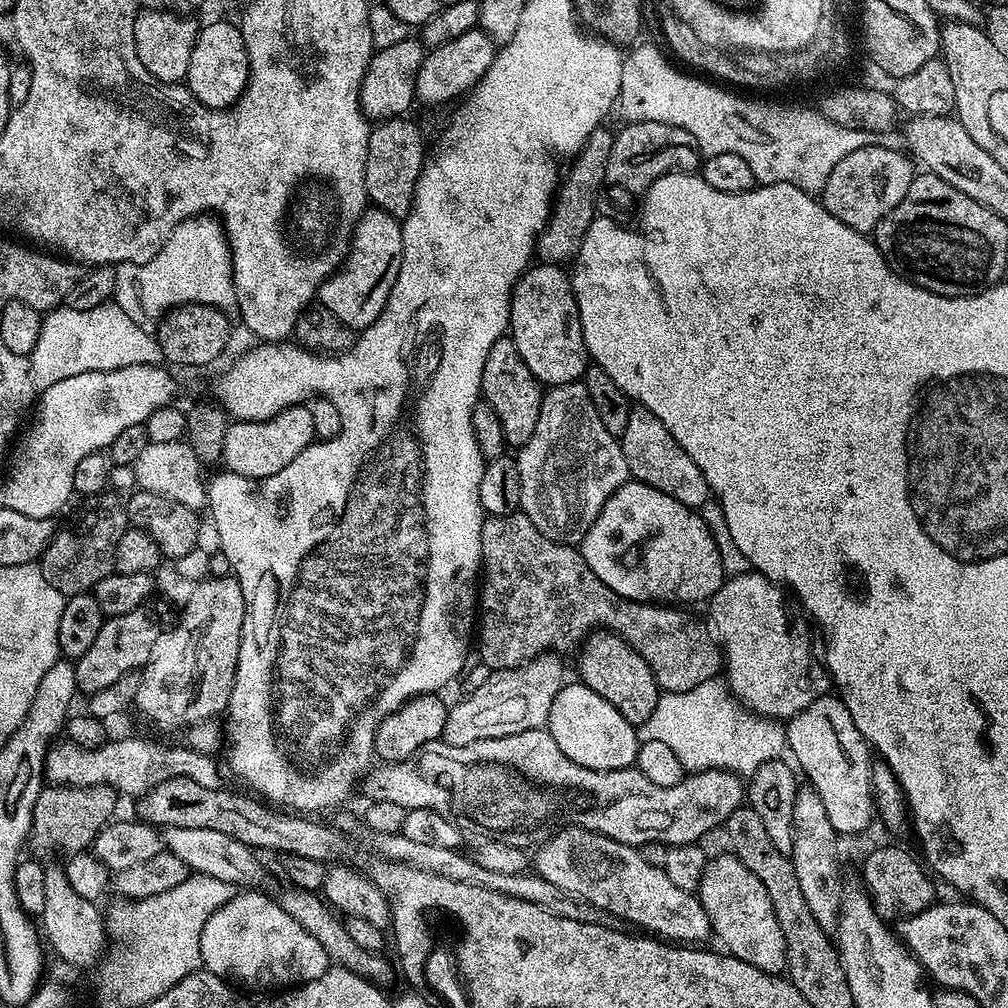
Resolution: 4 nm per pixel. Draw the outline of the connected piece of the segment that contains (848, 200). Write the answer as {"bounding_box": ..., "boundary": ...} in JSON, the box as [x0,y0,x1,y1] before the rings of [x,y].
{"bounding_box":[822,144,913,233],"boundary":[[[867,144],[862,150],[854,150],[854,154],[842,158],[842,162],[830,170],[830,178],[826,178],[822,193],[824,208],[856,232],[875,233],[880,219],[902,202],[912,181],[913,161],[903,151],[887,148],[886,144]]]}

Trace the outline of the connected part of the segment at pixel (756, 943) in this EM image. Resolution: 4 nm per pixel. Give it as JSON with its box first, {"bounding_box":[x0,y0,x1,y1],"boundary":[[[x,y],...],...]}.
{"bounding_box":[698,854,788,974],"boundary":[[[734,854],[716,856],[707,861],[704,873],[700,879],[698,899],[700,905],[706,910],[708,920],[712,923],[715,939],[720,939],[725,944],[727,955],[737,956],[742,962],[750,966],[758,966],[758,970],[780,974],[788,967],[786,958],[786,938],[782,934],[782,926],[778,926],[778,918],[770,906],[770,894],[766,894],[766,886],[758,882],[758,874],[750,874],[746,866]]]}

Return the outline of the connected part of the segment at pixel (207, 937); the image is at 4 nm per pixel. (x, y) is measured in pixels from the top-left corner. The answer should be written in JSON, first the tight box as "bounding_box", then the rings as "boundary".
{"bounding_box":[201,890,330,990],"boundary":[[[260,890],[237,891],[236,896],[210,914],[202,927],[201,962],[221,980],[245,989],[260,988],[256,990],[276,990],[289,982],[317,980],[330,967],[322,942],[302,930],[275,899],[267,900]]]}

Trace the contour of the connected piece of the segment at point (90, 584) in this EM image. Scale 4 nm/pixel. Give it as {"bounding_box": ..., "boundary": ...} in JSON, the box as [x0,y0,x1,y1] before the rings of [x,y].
{"bounding_box":[38,500,130,598],"boundary":[[[116,500],[99,501],[100,508],[92,508],[73,528],[61,527],[38,561],[38,571],[54,590],[69,598],[80,593],[91,593],[102,578],[114,571],[114,550],[118,550],[118,541],[130,527],[128,509]]]}

